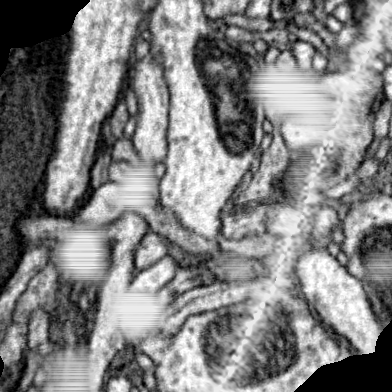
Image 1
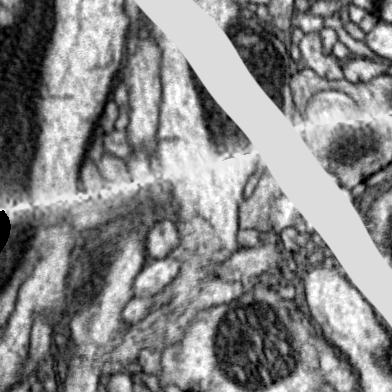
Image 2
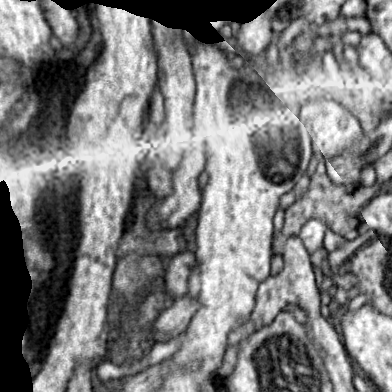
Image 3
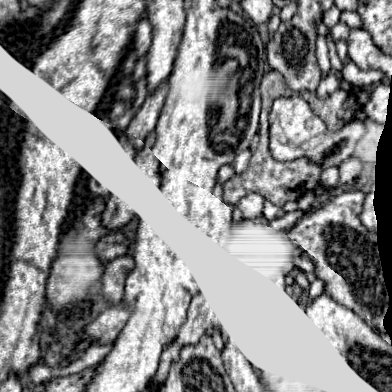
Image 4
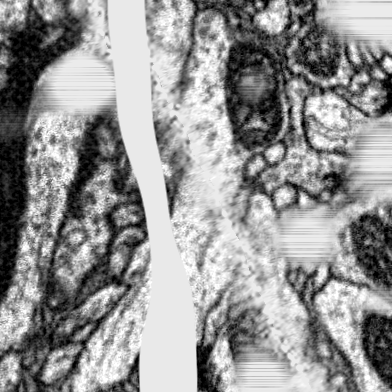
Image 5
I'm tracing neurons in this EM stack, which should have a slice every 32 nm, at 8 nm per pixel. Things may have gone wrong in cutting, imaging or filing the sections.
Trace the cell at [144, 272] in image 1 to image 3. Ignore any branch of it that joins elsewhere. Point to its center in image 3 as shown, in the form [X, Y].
[174, 321]

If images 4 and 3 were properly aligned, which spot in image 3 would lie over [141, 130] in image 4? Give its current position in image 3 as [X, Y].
[191, 170]

